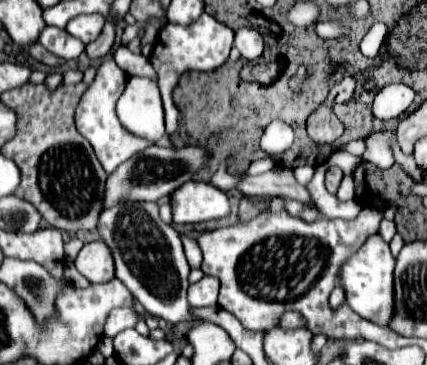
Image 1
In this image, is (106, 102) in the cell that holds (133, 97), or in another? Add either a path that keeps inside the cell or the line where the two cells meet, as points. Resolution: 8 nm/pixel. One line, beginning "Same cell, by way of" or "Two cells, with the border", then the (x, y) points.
Two cells, with the border (128, 76), (126, 87), (123, 89), (123, 94), (120, 96), (116, 106), (116, 114), (122, 126), (130, 134), (138, 137)

